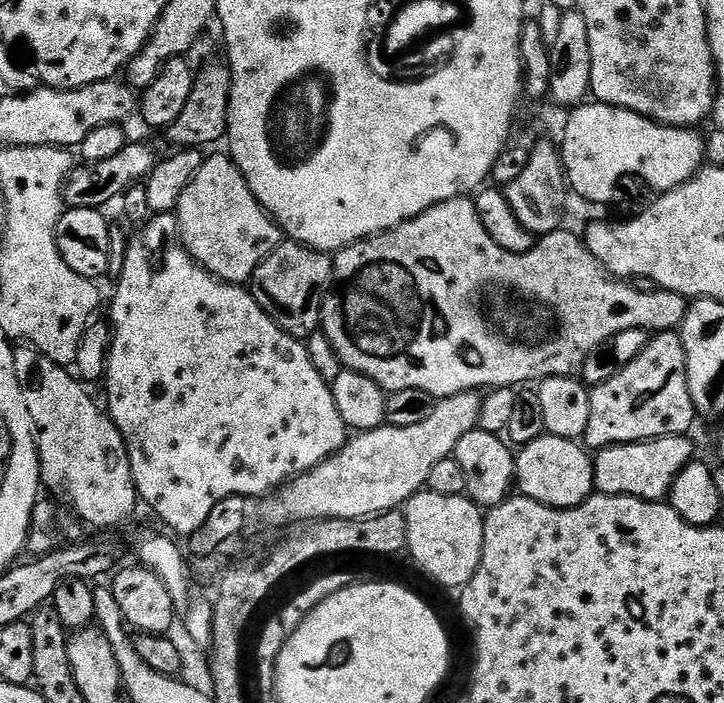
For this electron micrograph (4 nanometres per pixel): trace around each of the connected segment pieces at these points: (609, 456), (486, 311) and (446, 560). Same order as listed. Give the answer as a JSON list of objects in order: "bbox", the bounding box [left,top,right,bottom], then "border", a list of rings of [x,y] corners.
[{"bbox":[592,435,697,501],"border":[[[687,435],[663,436],[599,449],[592,461],[595,491],[605,496],[633,496],[639,500],[663,501],[672,491],[674,478],[697,455],[695,446],[688,439]]]},{"bbox":[320,198,689,398],"border":[[[461,198],[435,204],[421,216],[407,220],[405,224],[400,224],[389,232],[359,240],[356,244],[351,244],[349,248],[342,248],[335,253],[332,283],[324,298],[320,322],[323,336],[330,338],[330,346],[334,346],[341,365],[347,371],[360,372],[383,388],[385,393],[398,390],[426,390],[426,394],[430,394],[433,398],[443,398],[459,392],[524,386],[527,385],[524,384],[527,380],[539,382],[548,380],[551,376],[575,377],[583,369],[590,353],[602,342],[614,338],[614,334],[622,334],[622,330],[635,328],[642,328],[649,334],[679,329],[684,322],[684,316],[688,313],[688,306],[689,301],[685,297],[673,292],[657,290],[654,294],[638,294],[638,290],[634,290],[631,283],[610,276],[588,253],[588,247],[577,233],[575,236],[574,233],[566,232],[566,230],[552,232],[539,237],[536,244],[526,254],[510,254],[510,250],[502,250],[502,246],[498,246],[498,242],[494,242],[494,238],[486,234],[482,222],[478,222],[475,199]]]},{"bbox":[402,490,485,589],"border":[[[421,490],[408,499],[402,511],[406,518],[407,551],[412,552],[417,566],[442,587],[463,589],[474,578],[482,558],[485,513],[480,505],[467,495],[446,498],[446,494]]]}]

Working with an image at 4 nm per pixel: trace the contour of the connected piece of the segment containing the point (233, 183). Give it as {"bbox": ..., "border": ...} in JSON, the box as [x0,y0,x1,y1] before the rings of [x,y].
{"bbox":[174,155,282,286],"border":[[[223,155],[205,159],[190,186],[182,190],[174,215],[184,249],[211,276],[244,286],[251,281],[257,266],[282,243],[282,233],[258,198],[254,198],[250,186],[246,186],[246,178],[231,155]]]}

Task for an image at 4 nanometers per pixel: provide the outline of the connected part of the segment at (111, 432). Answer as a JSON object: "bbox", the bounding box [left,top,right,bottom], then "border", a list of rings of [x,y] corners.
{"bbox":[14,346,138,530],"border":[[[20,346],[15,349],[14,374],[24,392],[26,410],[36,433],[41,485],[47,491],[49,488],[65,496],[72,503],[71,511],[85,525],[112,530],[108,528],[126,523],[138,505],[138,497],[128,443],[112,417],[101,405],[100,408],[96,405],[88,388],[65,365],[55,364],[37,348]]]}

